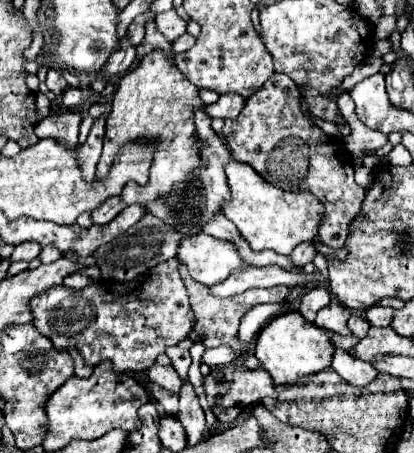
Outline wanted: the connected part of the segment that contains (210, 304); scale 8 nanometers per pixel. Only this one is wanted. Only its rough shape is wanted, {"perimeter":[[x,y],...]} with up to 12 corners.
{"perimeter":[[179,264],[193,330],[205,348],[247,344],[237,336],[241,316],[257,304],[283,302],[285,286],[251,288],[219,298]]}

